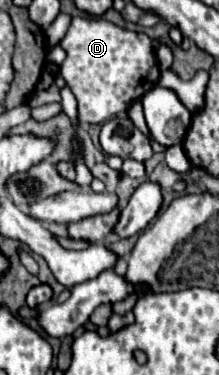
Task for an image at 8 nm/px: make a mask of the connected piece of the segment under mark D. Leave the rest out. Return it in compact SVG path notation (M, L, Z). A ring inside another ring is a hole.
M72 18L68 34L60 42L66 50L66 60L60 66L62 78L78 100L80 122L100 124L110 116L126 112L130 102L144 96L158 84L160 70L156 56L152 54L152 40L146 34L122 30L102 18ZM154 64L154 68L152 68Z

